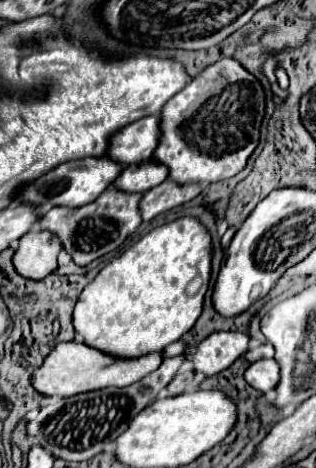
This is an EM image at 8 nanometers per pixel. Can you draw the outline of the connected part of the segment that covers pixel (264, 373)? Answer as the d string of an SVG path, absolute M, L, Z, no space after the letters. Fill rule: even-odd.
M257 360L245 372L245 380L263 394L273 392L279 384L279 378L279 364L275 360Z

